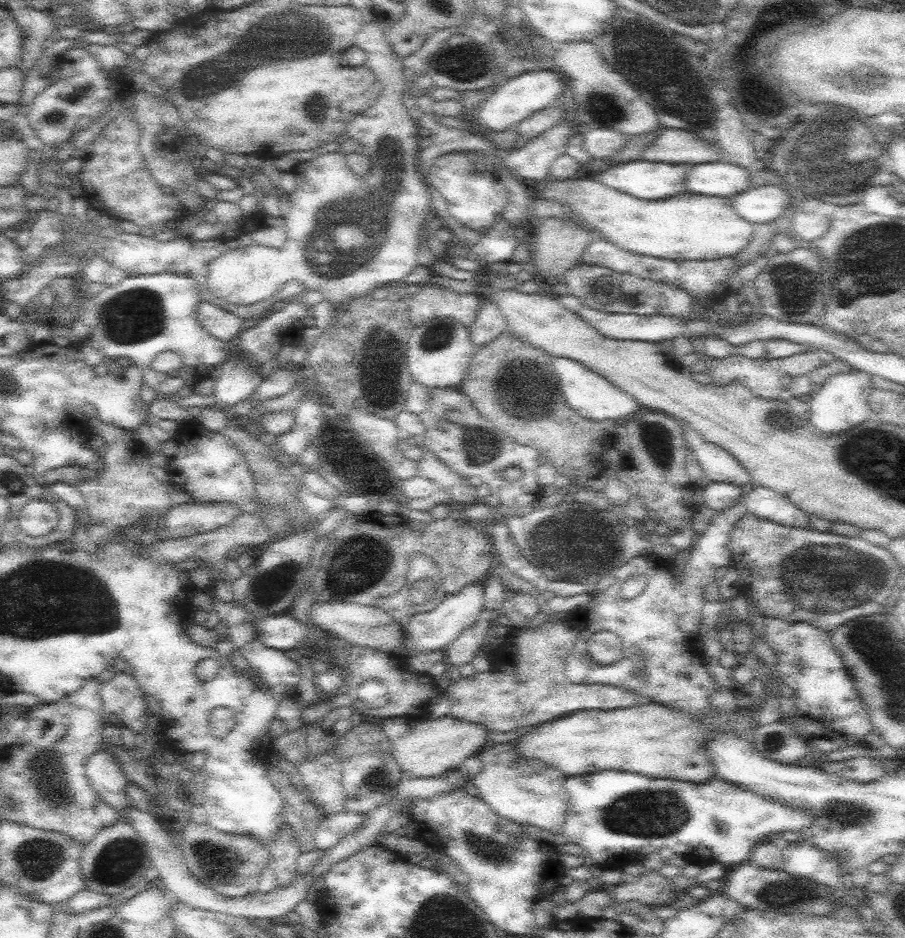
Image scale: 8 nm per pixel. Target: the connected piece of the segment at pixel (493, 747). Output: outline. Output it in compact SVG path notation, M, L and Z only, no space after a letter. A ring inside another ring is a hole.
M515 741L489 743L477 755L482 762L482 770L475 774L473 783L479 790L479 796L495 813L510 821L538 826L557 837L561 836L571 806L564 786L568 776L562 770L536 758L524 758L518 752Z

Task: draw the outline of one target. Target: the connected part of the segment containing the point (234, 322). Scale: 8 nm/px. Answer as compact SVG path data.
M204 300L198 306L198 319L208 333L223 341L234 341L243 331L244 318Z

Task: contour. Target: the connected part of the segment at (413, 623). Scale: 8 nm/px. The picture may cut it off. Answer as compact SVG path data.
M486 577L478 582L466 586L464 590L456 594L447 594L446 598L433 608L430 612L419 612L413 614L404 624L404 648L408 653L431 653L446 650L464 629L474 624L480 611L484 609L484 592L487 585Z

